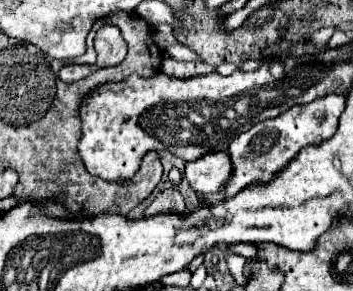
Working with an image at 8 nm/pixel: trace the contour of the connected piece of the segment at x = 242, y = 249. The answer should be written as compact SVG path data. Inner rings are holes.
M237 243L232 245L231 247L232 254L241 255L246 259L256 257L258 254L258 248L253 244Z

